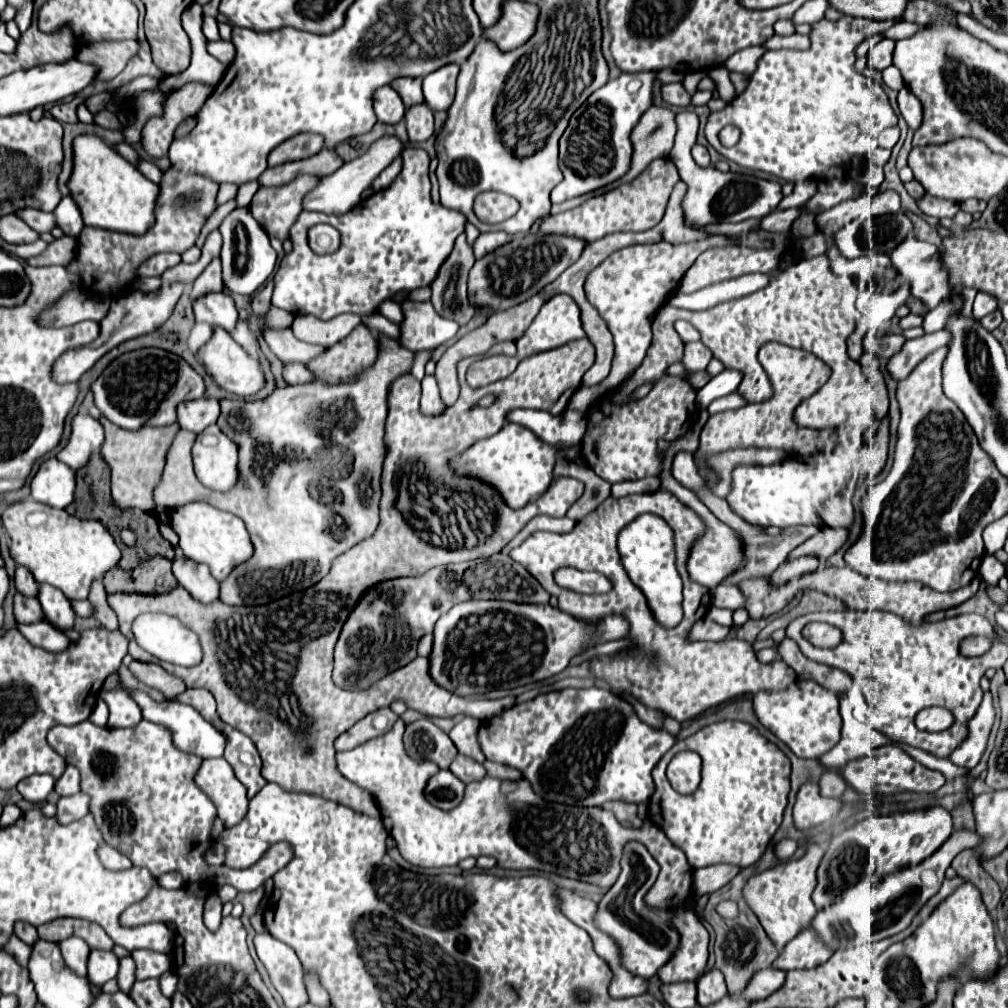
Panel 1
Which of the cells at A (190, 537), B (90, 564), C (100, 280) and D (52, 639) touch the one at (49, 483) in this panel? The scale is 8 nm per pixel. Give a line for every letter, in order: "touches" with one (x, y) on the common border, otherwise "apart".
A: apart
B: touches (46, 504)
C: apart
D: apart

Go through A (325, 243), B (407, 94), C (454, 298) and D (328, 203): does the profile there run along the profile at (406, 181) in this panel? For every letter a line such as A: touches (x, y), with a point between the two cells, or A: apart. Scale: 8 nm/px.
A: touches (317, 250)
B: apart
C: touches (448, 255)
D: touches (332, 214)

